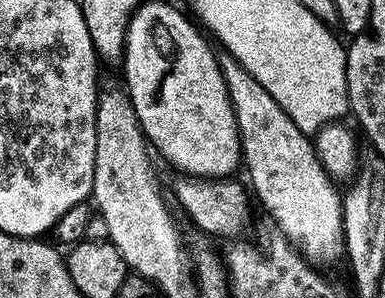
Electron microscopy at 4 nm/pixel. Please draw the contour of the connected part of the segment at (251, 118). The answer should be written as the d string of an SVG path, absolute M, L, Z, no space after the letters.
M223 54L218 57L218 61L221 74L225 78L225 86L229 90L229 102L233 102L233 110L237 118L241 164L244 169L247 167L247 176L251 179L250 191L255 198L256 196L259 198L268 214L275 219L274 227L282 232L308 260L319 266L331 264L334 260L342 261L344 259L343 197L340 189L335 189L338 188L336 181L332 180L331 175L321 166L321 158L315 153L312 137L303 132L297 126L297 122L293 122L293 118L289 118L285 110L281 110L281 106L277 106L273 94L269 94L269 90L265 90L265 86L261 86L261 82L257 82L257 78L253 78L253 74L249 74L249 70L245 70L245 66L237 62L237 58Z

